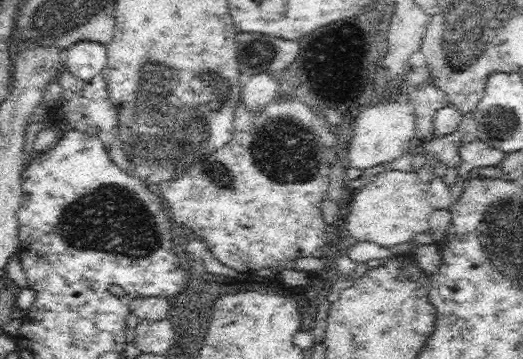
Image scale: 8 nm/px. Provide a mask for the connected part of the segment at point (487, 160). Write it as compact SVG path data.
M479 138L461 146L460 164L456 167L458 176L467 176L473 168L495 166L507 156L502 150L495 148Z

